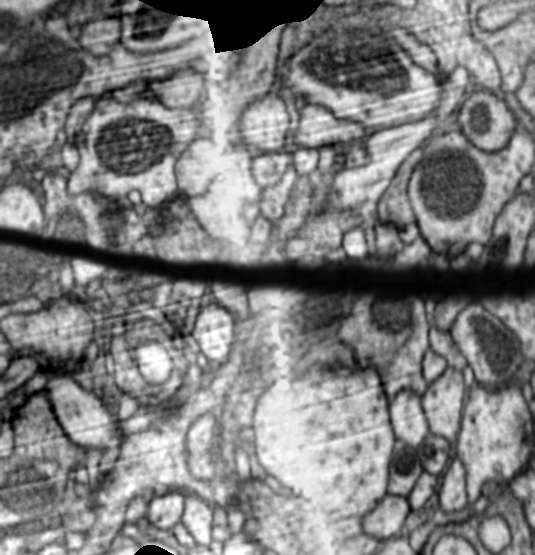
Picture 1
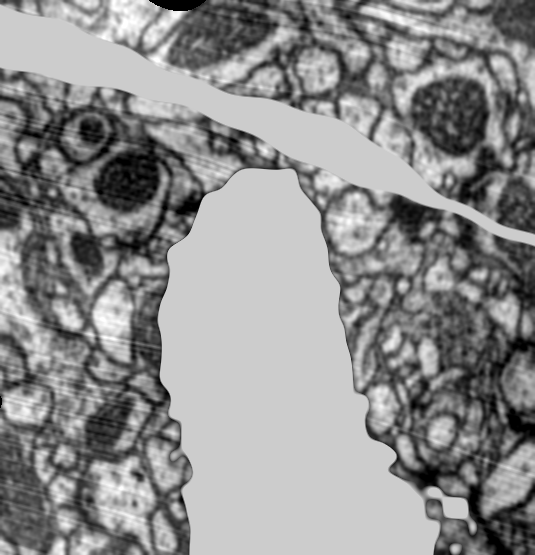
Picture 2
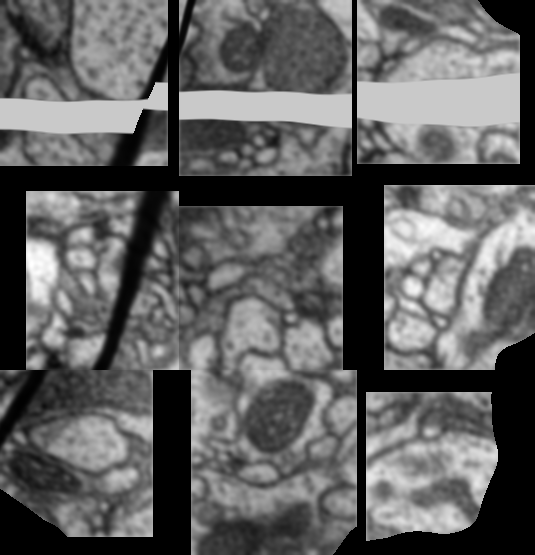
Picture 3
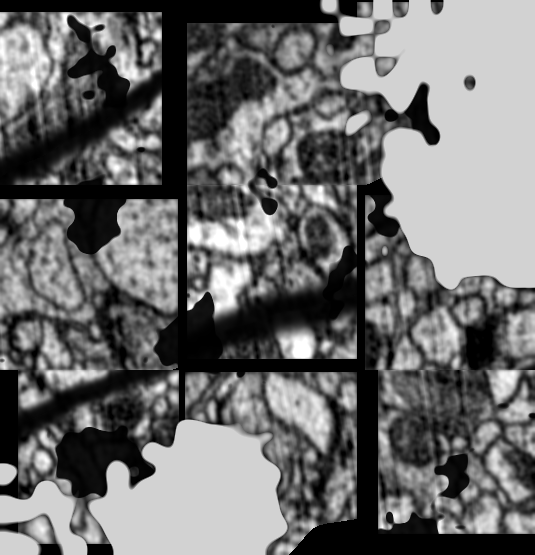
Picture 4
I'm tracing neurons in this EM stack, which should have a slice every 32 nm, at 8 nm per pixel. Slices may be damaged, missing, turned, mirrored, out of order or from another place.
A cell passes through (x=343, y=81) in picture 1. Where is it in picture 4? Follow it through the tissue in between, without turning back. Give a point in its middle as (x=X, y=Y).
(x=191, y=204)

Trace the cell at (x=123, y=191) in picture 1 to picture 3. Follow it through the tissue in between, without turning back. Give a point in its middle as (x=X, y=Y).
(x=281, y=410)

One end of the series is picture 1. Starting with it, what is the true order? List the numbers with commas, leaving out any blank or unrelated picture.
1, 2, 4, 3

